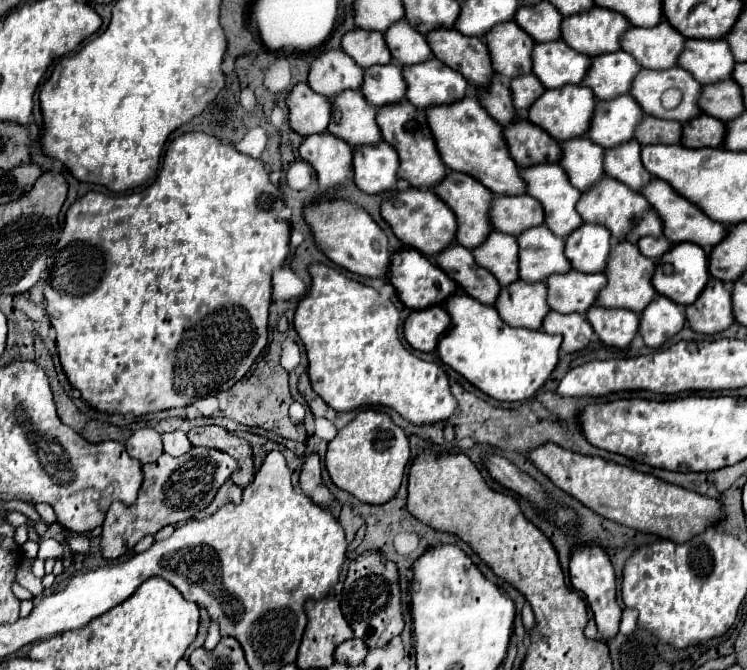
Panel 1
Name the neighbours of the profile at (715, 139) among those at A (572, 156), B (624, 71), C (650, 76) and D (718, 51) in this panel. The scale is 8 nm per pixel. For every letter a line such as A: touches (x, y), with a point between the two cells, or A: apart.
A: apart
B: apart
C: touches (691, 118)
D: apart

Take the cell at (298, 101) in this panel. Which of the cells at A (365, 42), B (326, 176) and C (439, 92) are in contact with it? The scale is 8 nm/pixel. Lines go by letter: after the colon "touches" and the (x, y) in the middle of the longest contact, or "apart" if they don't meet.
A: apart
B: touches (315, 133)
C: apart

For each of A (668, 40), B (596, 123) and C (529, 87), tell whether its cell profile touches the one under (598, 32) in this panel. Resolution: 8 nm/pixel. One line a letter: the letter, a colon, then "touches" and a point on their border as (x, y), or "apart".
A: touches (621, 36)
B: apart
C: apart

